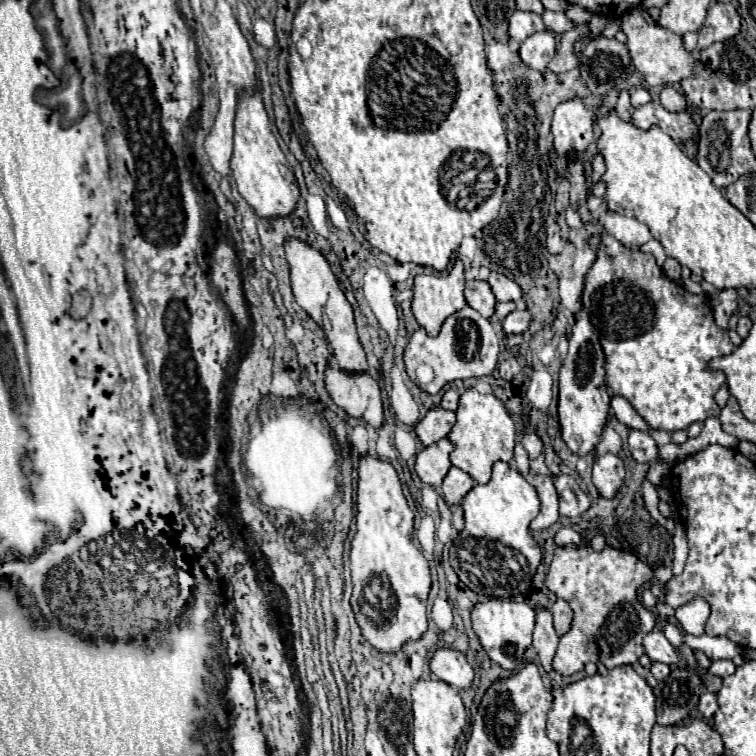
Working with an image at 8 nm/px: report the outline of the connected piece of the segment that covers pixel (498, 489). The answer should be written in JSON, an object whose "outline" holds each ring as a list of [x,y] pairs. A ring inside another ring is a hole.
{"outline":[[[496,462],[488,484],[476,484],[462,500],[466,528],[452,542],[450,564],[458,578],[476,594],[488,598],[516,598],[532,590],[532,578],[542,550],[530,534],[530,522],[540,512],[536,490],[514,466]]]}

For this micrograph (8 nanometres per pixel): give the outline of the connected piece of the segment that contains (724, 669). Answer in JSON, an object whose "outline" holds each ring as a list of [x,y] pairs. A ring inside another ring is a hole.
{"outline":[[[716,660],[708,670],[710,670],[712,674],[724,678],[724,676],[730,676],[730,674],[736,670],[736,666],[734,666],[732,660]]]}

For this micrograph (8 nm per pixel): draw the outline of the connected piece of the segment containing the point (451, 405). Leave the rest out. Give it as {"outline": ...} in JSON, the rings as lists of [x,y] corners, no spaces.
{"outline":[[[450,388],[450,390],[444,394],[440,406],[446,408],[446,410],[456,410],[456,408],[458,408],[458,400],[460,400],[460,394],[456,392],[456,388]]]}

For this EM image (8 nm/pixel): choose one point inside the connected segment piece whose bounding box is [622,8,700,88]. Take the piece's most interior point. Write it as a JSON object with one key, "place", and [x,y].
{"place":[659,55]}

